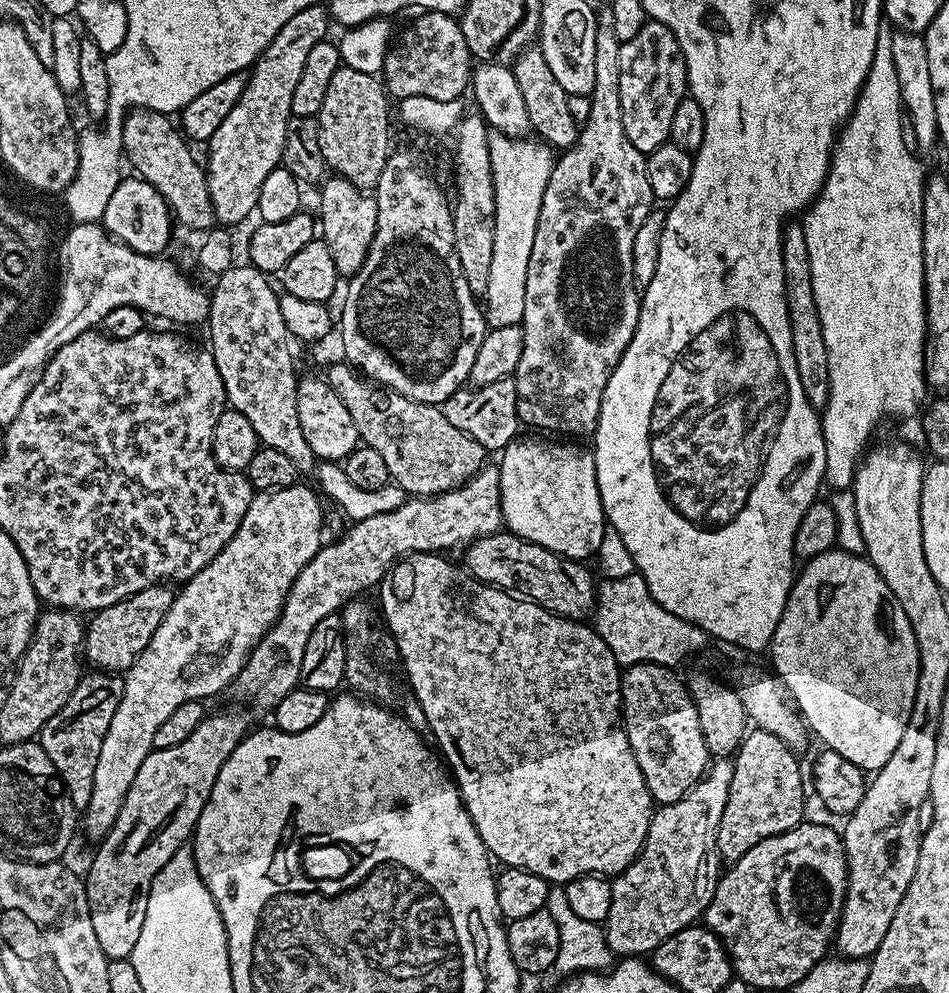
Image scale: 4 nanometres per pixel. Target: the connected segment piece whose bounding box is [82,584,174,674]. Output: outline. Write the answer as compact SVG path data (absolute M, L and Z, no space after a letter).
M155 584L146 590L138 590L138 594L128 596L114 606L100 609L87 621L86 639L82 645L83 655L92 663L91 667L113 674L127 673L128 667L146 650L150 638L154 638L154 630L158 630L158 622L170 610L173 589L164 584Z

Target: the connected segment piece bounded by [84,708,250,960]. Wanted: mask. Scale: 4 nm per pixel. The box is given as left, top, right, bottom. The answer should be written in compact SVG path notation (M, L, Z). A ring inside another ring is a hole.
M228 708L225 712L214 713L213 716L211 713L205 715L203 722L198 726L198 730L194 730L194 734L190 734L190 738L186 738L186 742L178 742L178 746L153 748L151 754L146 758L146 762L142 762L142 766L138 766L138 774L134 774L134 782L130 782L126 802L122 802L122 810L118 810L118 818L114 822L114 826L104 835L103 840L99 841L97 848L100 849L97 850L96 857L93 858L92 865L88 868L88 876L86 875L84 880L86 898L90 906L90 922L94 922L94 934L98 938L98 946L102 946L102 954L109 960L127 960L131 957L134 946L138 942L138 934L142 934L142 922L146 922L146 902L150 898L150 886L154 882L158 870L162 870L162 866L166 866L166 862L170 862L170 858L174 858L174 854L179 848L185 847L191 841L196 831L198 818L210 798L210 790L214 790L218 770L222 770L226 758L230 758L230 754L236 749L238 742L243 740L249 731L248 716L240 708Z

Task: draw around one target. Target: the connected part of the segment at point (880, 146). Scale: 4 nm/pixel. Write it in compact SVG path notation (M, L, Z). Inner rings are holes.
M887 22L881 23L880 29L878 30L878 42L874 50L874 62L870 62L870 70L866 74L863 86L860 88L860 97L856 99L856 105L853 106L852 113L848 116L848 120L844 123L843 128L840 129L837 135L836 147L832 149L832 161L828 163L828 177L824 179L824 185L820 187L820 195L812 201L810 207L807 209L806 215L808 215L808 217L803 217L802 220L804 233L806 234L806 250L810 250L810 274L814 282L814 302L818 306L818 318L822 326L822 338L826 342L826 354L828 355L828 402L823 409L822 419L820 421L820 429L822 430L824 441L826 442L826 470L824 471L823 483L827 485L827 487L829 484L832 488L844 488L844 490L851 489L852 483L856 481L858 461L865 451L864 446L867 444L868 438L871 436L872 431L879 426L880 420L886 419L887 416L912 416L916 411L919 413L922 405L925 403L924 392L927 393L929 391L928 381L924 379L924 346L928 338L928 323L926 322L926 306L924 305L924 271L922 270L922 202L924 201L926 171L924 172L923 166L920 165L919 158L921 159L921 157L915 152L906 150L904 139L902 139L902 122L904 116L902 115L900 91L898 90L898 74L895 70L894 58L890 51L893 31L894 29L891 24Z

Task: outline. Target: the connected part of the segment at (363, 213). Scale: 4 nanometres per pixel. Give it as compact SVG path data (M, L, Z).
M335 174L329 175L319 185L318 191L320 191L319 235L327 244L341 277L351 278L358 270L362 270L362 262L366 262L370 242L374 242L378 226L376 197Z

